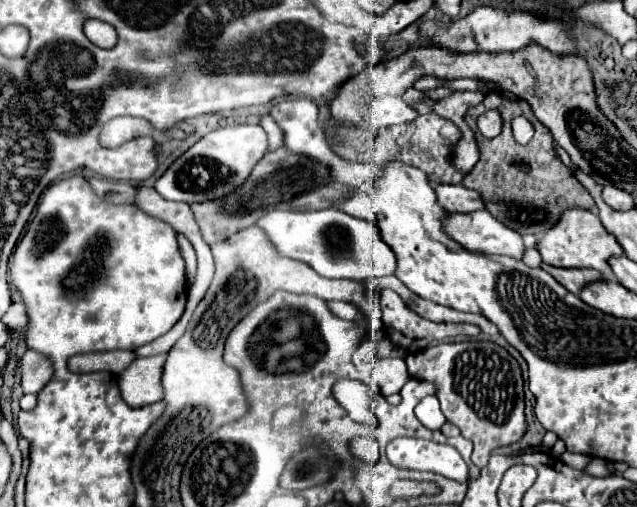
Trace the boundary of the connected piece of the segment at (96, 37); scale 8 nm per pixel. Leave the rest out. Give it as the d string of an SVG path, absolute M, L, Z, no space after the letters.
M88 20L84 24L84 32L86 32L86 38L100 48L112 48L118 40L114 28L102 20Z

